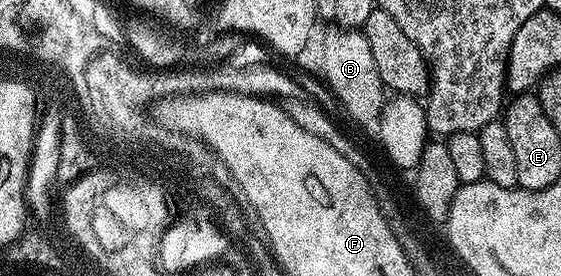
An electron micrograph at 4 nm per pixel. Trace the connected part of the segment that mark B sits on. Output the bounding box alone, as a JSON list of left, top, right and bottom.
[321,28,387,130]

